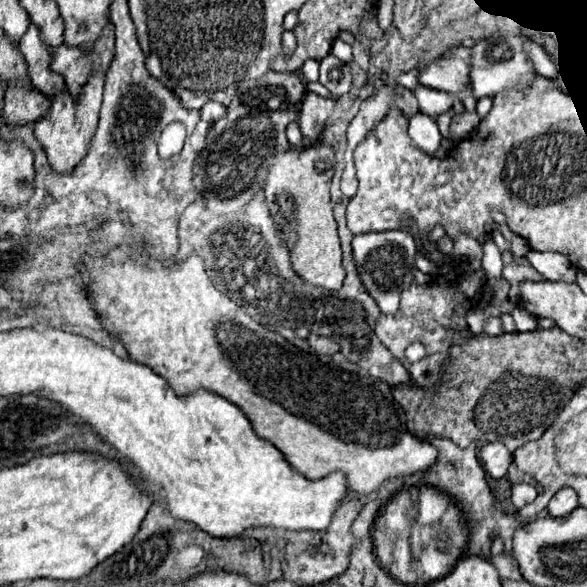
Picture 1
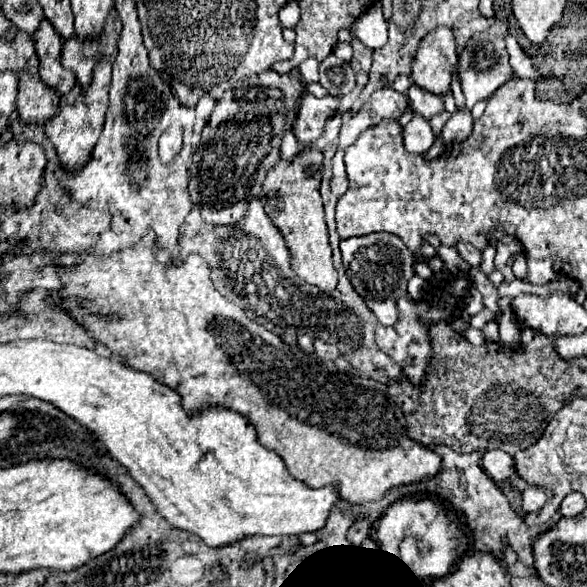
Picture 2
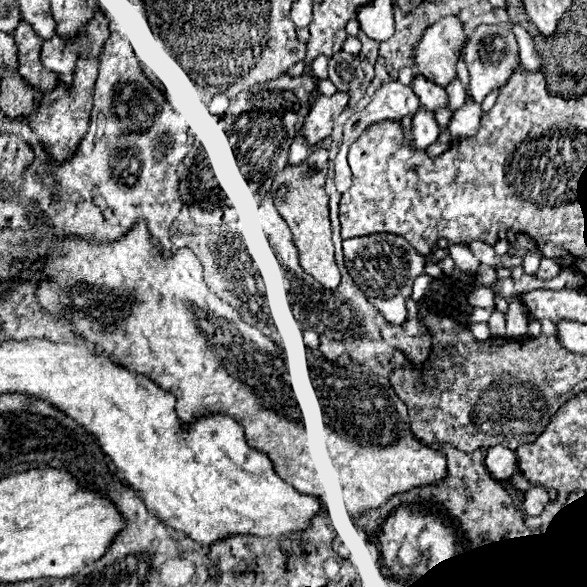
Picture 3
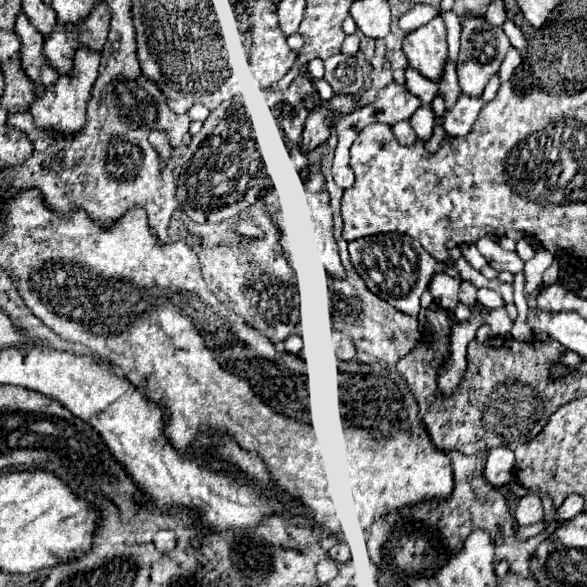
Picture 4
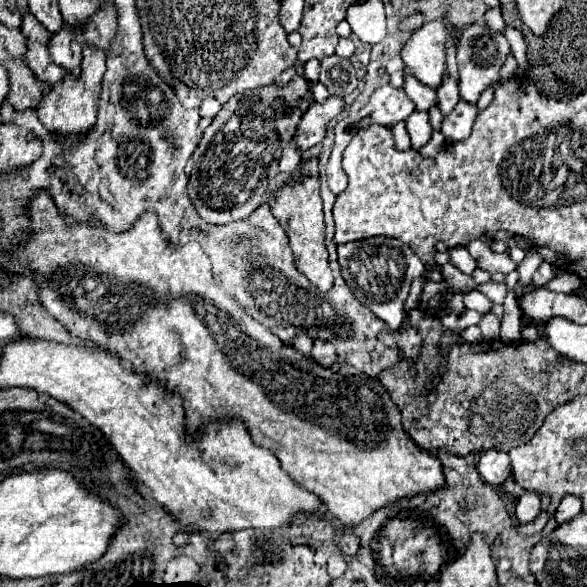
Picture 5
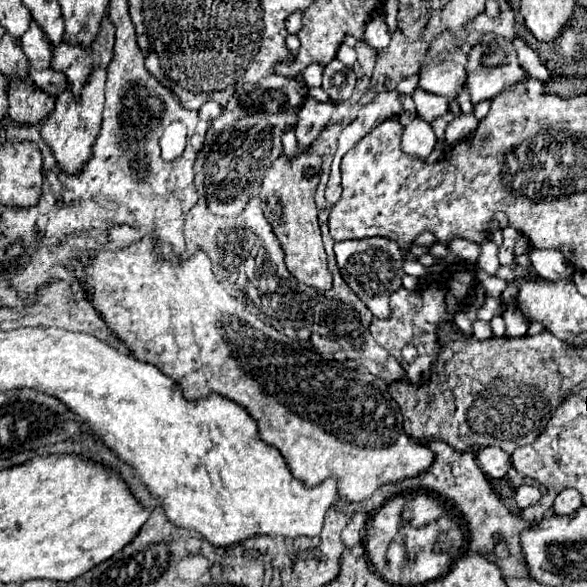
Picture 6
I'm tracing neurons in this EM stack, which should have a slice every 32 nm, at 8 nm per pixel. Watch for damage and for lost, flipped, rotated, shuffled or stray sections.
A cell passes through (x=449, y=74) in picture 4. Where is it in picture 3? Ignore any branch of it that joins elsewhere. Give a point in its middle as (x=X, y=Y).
(x=457, y=96)

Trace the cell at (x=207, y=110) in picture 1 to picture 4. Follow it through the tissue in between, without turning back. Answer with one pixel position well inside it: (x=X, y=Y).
(x=199, y=112)

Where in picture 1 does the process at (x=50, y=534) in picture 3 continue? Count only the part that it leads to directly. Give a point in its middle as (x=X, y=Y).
(x=59, y=517)

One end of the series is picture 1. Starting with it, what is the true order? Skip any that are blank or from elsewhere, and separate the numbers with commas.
1, 6, 2, 3, 5, 4

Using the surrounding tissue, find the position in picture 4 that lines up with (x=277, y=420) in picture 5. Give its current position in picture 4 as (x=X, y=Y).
(x=266, y=421)

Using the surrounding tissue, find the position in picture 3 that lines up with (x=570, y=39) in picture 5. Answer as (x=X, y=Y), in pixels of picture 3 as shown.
(x=576, y=36)

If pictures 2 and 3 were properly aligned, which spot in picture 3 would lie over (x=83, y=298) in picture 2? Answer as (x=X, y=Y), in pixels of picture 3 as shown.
(x=79, y=293)

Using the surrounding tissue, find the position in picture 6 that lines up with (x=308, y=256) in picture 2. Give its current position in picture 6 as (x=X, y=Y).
(x=303, y=258)

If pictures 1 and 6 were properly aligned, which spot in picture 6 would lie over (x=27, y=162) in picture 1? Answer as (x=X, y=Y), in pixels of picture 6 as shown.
(x=36, y=167)

